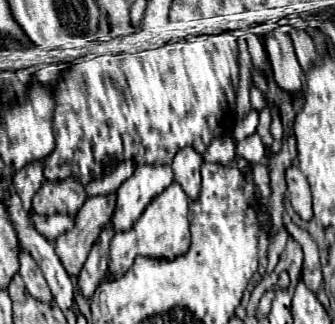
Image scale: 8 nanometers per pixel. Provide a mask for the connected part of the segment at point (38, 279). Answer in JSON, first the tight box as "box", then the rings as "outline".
{"box":[18,249,52,301],"outline":[[[24,249],[18,251],[18,261],[20,261],[20,269],[18,273],[22,275],[26,289],[32,297],[40,299],[40,301],[52,301],[52,293],[48,291],[48,283],[38,267],[38,263],[32,259],[32,255]]]}

